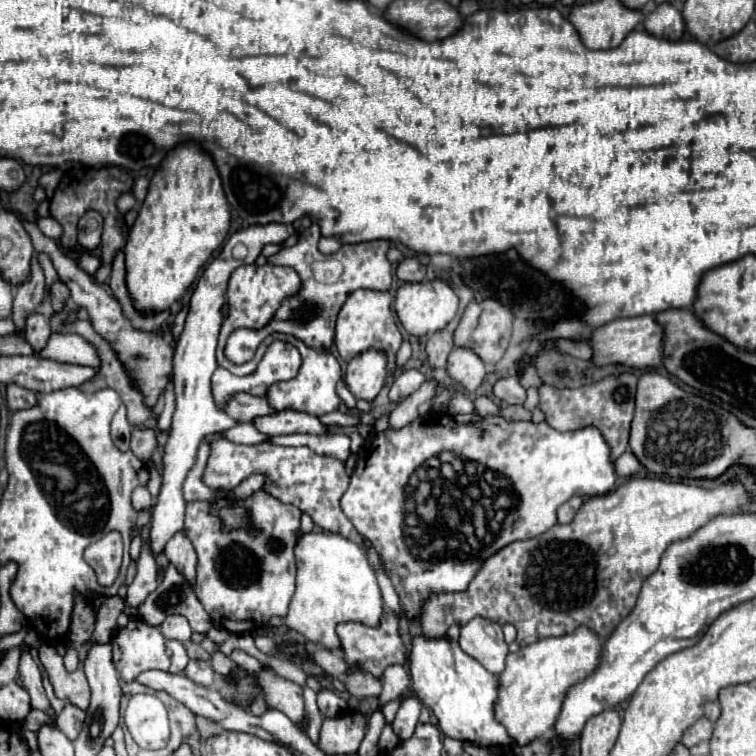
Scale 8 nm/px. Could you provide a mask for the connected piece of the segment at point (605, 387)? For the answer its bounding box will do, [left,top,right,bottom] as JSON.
[539,373,637,459]

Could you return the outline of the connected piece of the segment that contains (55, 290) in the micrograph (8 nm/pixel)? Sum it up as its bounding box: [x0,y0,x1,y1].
[49,281,69,309]

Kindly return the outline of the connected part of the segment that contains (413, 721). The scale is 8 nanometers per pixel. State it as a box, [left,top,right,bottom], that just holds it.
[393,697,421,741]

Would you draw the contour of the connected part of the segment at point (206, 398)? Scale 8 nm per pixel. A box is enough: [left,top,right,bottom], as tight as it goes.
[151,223,295,555]

